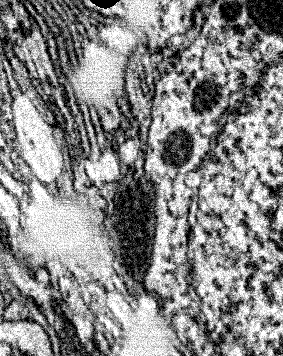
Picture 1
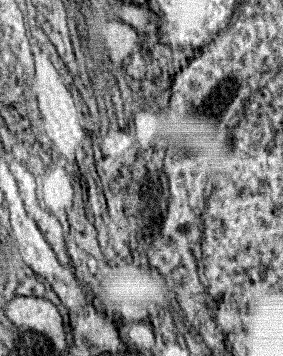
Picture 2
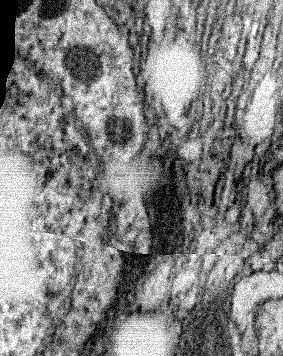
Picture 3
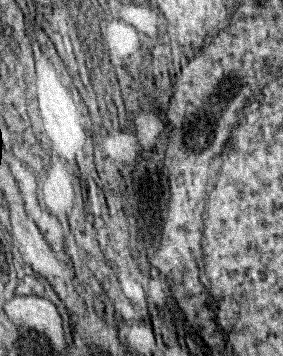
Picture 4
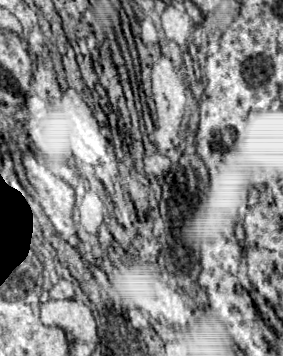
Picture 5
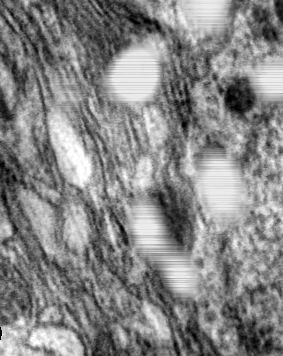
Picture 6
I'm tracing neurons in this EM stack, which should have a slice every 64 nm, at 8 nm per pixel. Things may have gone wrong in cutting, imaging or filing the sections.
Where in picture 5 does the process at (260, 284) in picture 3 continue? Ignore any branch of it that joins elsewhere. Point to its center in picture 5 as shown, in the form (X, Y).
(74, 317)

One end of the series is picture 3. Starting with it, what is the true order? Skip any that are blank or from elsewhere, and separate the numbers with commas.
3, 5, 6, 1, 4, 2

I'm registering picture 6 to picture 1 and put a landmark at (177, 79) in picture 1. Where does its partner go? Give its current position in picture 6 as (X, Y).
(209, 84)

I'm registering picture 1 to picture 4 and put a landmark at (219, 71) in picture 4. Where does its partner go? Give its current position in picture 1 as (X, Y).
(192, 85)

